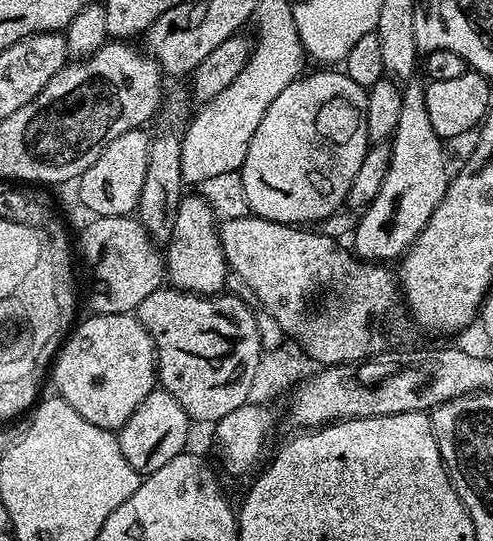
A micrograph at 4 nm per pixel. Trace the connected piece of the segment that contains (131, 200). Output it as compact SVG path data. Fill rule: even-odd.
M138 128L123 132L123 136L115 136L103 148L99 160L84 170L76 179L77 194L81 202L90 210L90 215L98 218L114 218L129 216L136 211L139 204L139 192L143 192L143 178L147 176L147 160L149 159L150 135Z

